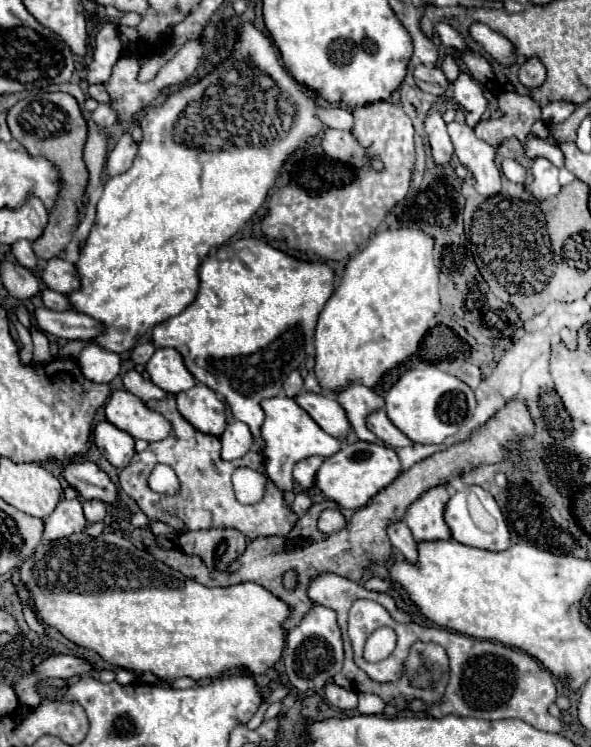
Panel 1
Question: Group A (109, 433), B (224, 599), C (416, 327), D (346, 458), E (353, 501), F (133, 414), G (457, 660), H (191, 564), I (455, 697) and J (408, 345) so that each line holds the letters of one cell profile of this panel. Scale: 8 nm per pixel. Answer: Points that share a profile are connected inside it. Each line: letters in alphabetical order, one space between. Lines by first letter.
A
B
C J
D E
F
G I
H

